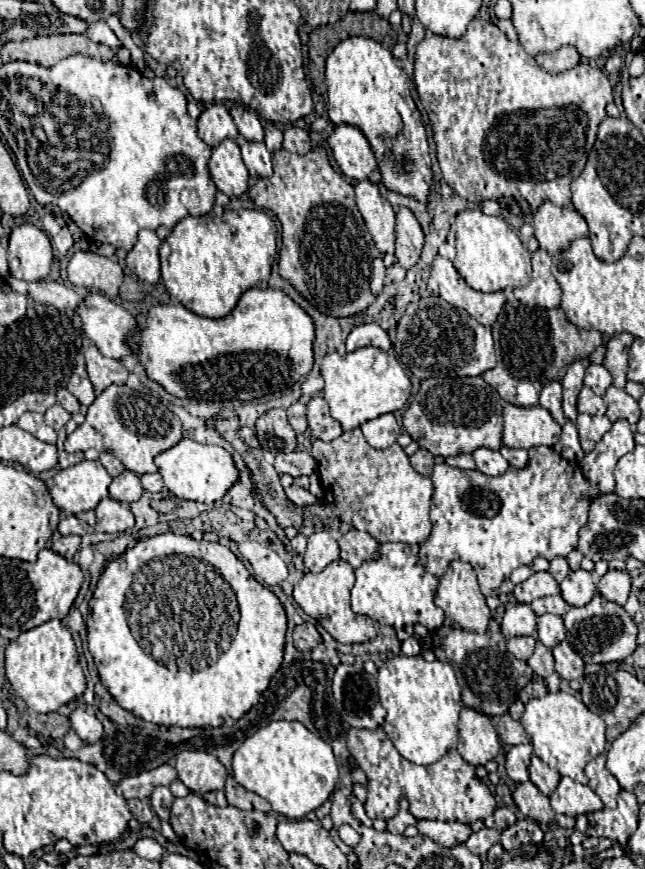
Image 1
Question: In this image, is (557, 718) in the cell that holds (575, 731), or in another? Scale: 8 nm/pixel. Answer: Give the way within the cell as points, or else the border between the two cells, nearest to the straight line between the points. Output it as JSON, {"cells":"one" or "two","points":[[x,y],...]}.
{"cells":"one","points":[[567,725]]}

